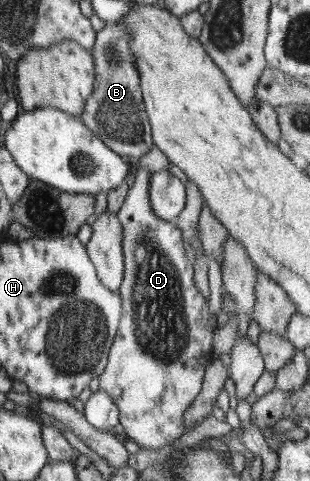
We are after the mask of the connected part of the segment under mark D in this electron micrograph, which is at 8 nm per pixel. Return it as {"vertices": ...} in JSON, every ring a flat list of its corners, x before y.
{"vertices":[[141,166,135,169,135,182,117,212,122,226,124,254,124,277,119,290,122,315,106,368,98,379,99,390,107,393,118,407,119,421,127,439,147,450,157,450,192,429,183,424,183,417,203,390,204,373,213,359,214,328,209,323,208,302,194,284,194,266,187,258,182,230,174,222,154,215,148,193,152,173]]}

